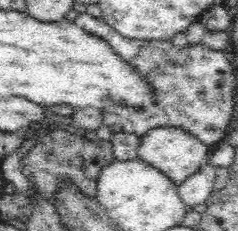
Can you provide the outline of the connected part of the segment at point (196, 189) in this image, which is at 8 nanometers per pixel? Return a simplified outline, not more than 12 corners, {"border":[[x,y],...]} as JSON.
{"border":[[209,162],[177,186],[186,209],[205,203],[213,191]]}

